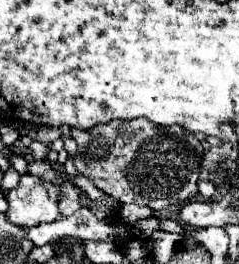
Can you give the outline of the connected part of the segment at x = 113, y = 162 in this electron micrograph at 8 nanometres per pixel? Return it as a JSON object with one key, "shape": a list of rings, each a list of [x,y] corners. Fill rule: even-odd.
{"shape":[[[137,118],[131,122],[107,122],[91,130],[71,128],[71,136],[77,142],[77,170],[121,204],[149,206],[159,212],[197,196],[203,146],[183,126],[155,126],[145,118]]]}

